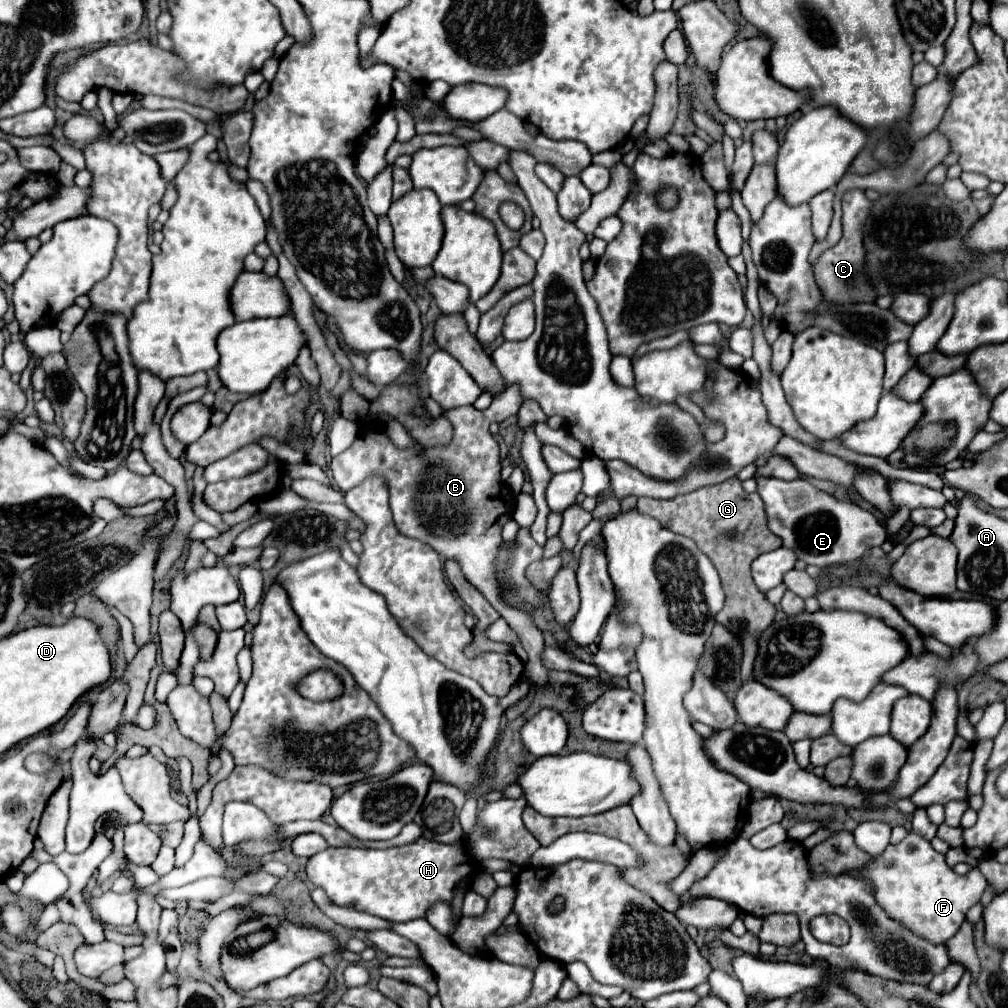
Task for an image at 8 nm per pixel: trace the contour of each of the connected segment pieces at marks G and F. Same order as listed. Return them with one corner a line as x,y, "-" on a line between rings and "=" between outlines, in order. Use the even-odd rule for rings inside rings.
739,478
725,480
721,484
705,486
699,490
693,490
685,496
675,496
673,500
659,500
659,498
639,498
637,510
641,514
647,514
659,524
675,534
683,534
693,538
697,548
709,556
713,566
717,568
723,590
725,590
725,606
717,614
717,622
727,626
731,632
735,632
743,644
743,662
741,662
741,678
747,680
753,672
753,660
757,658
757,640
759,634
773,622
775,606
765,600
765,594
761,594
759,588
755,588
751,578
751,562
769,550
775,550
781,546
781,538
775,536
767,526
765,506
759,494
747,494
741,486
-
737,530
737,536
725,538
723,532
=
909,832
903,842
895,846
891,844
885,848
885,852
873,856
865,868
849,870
849,874
861,880
869,880
875,888
877,904
893,920
909,928
915,936
929,940
931,944
943,944
955,936
965,920
967,910
981,900
981,894
987,888
987,880
979,868
969,870
963,876
955,874
947,866
945,856
935,852
931,842
915,832

